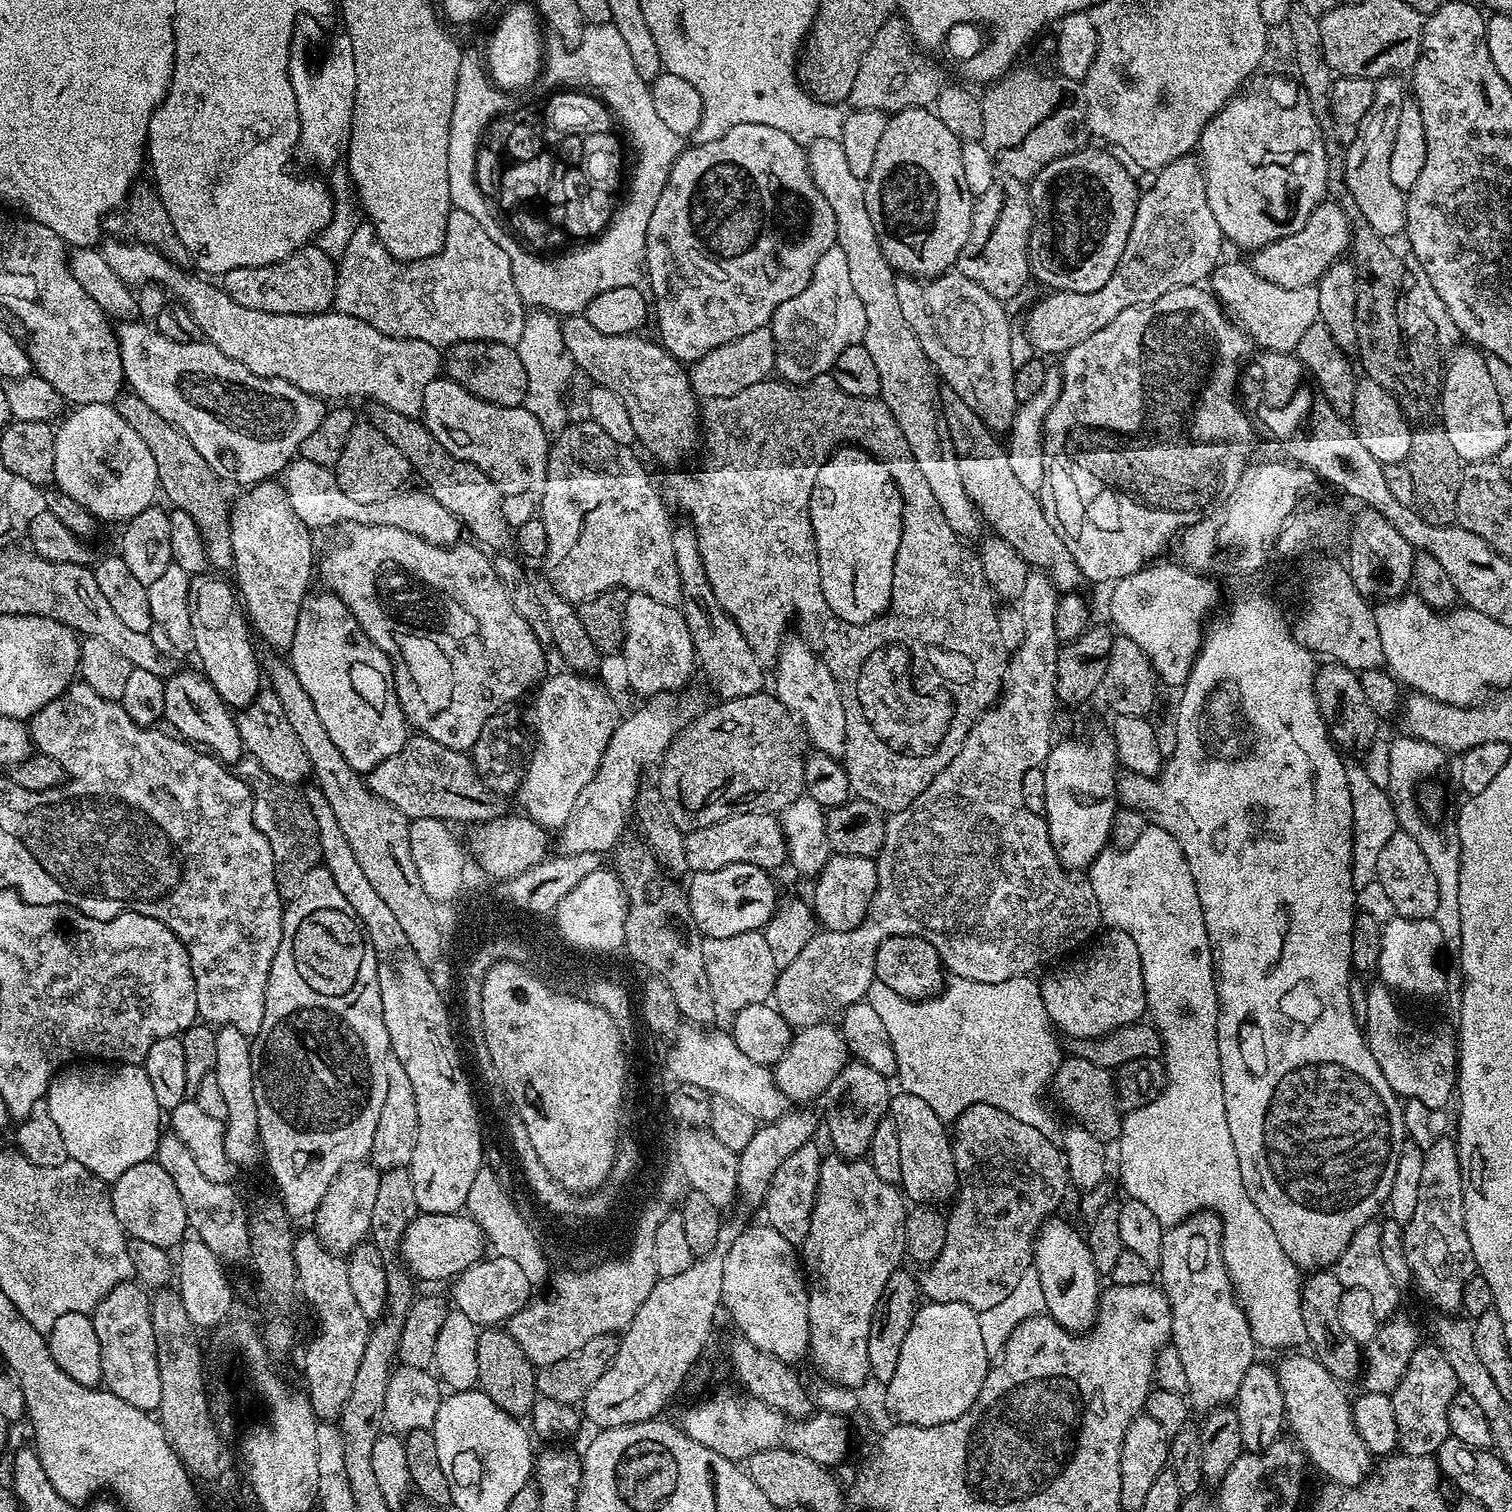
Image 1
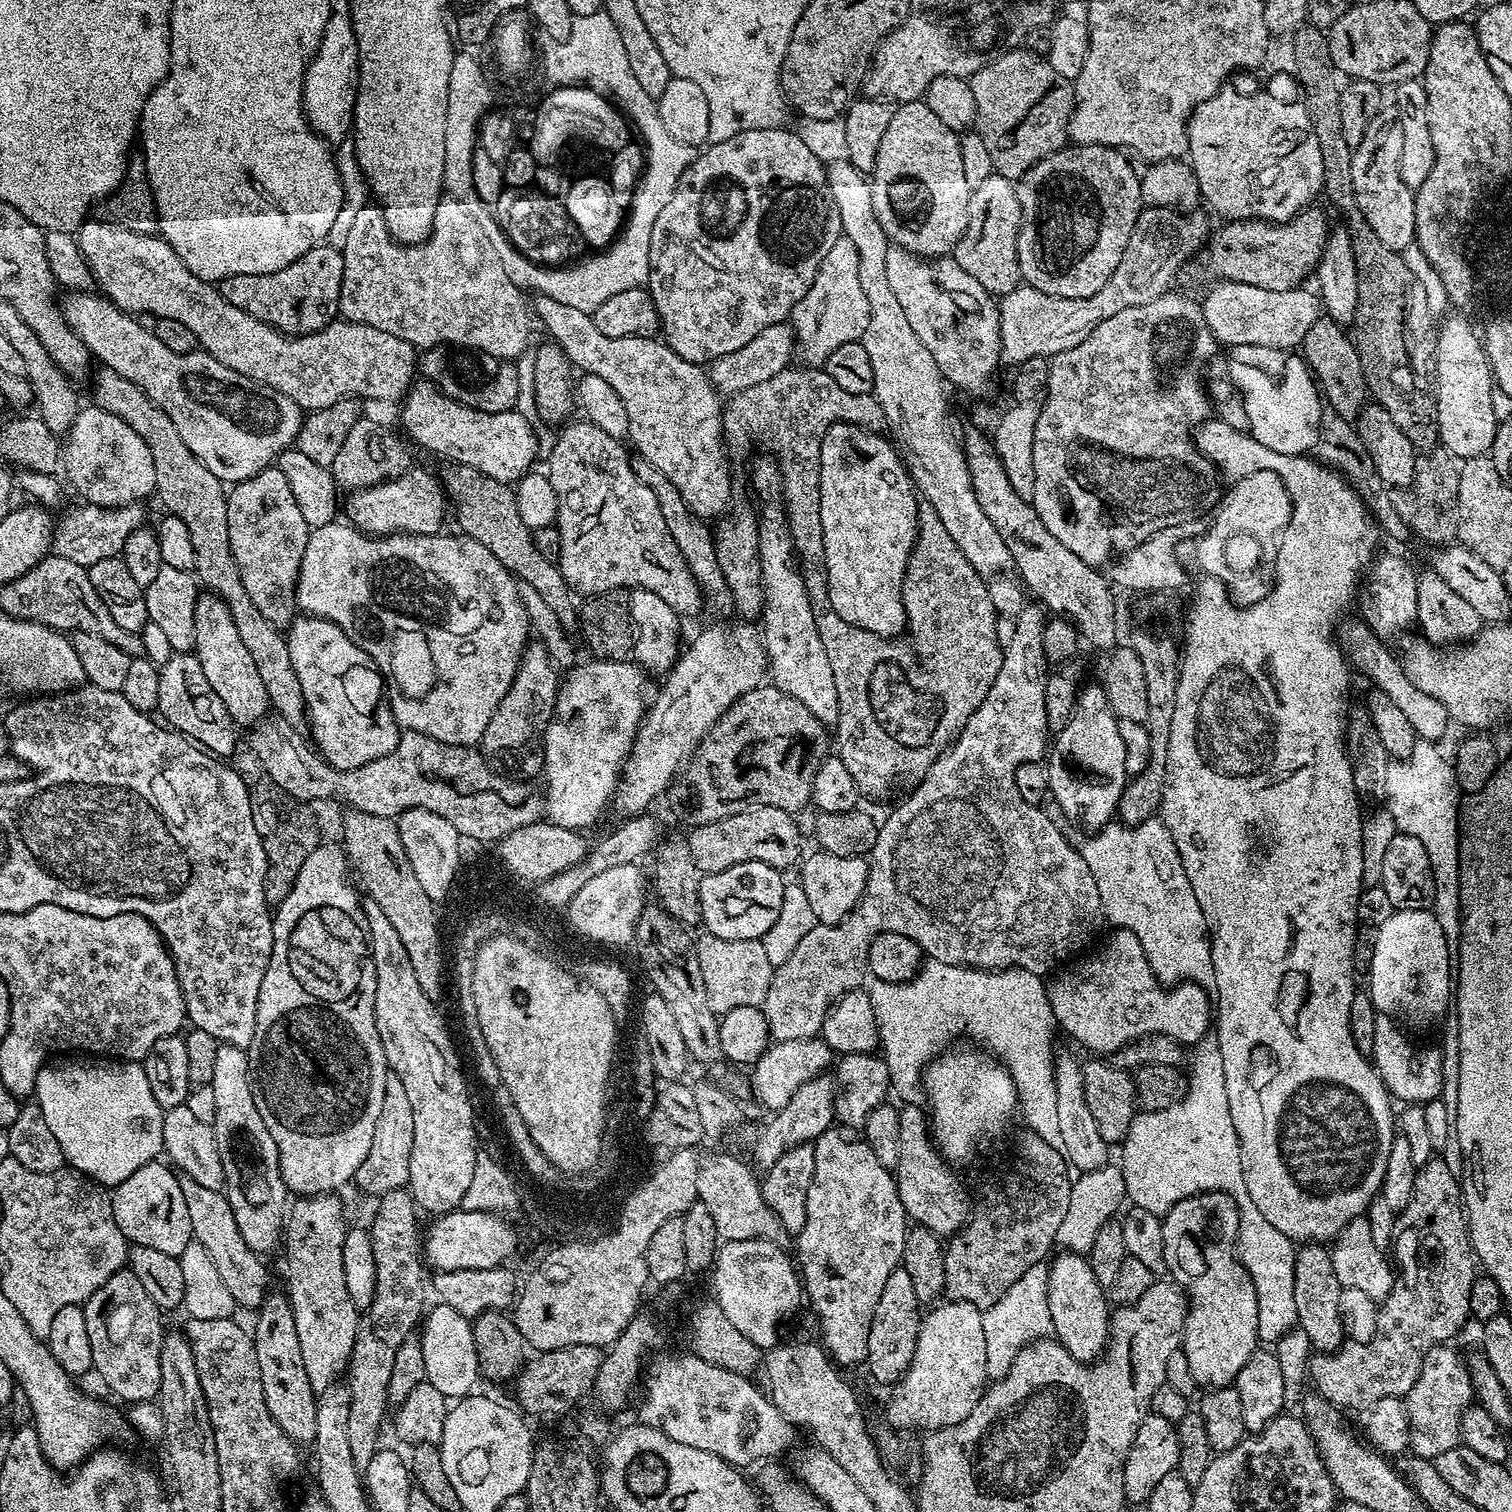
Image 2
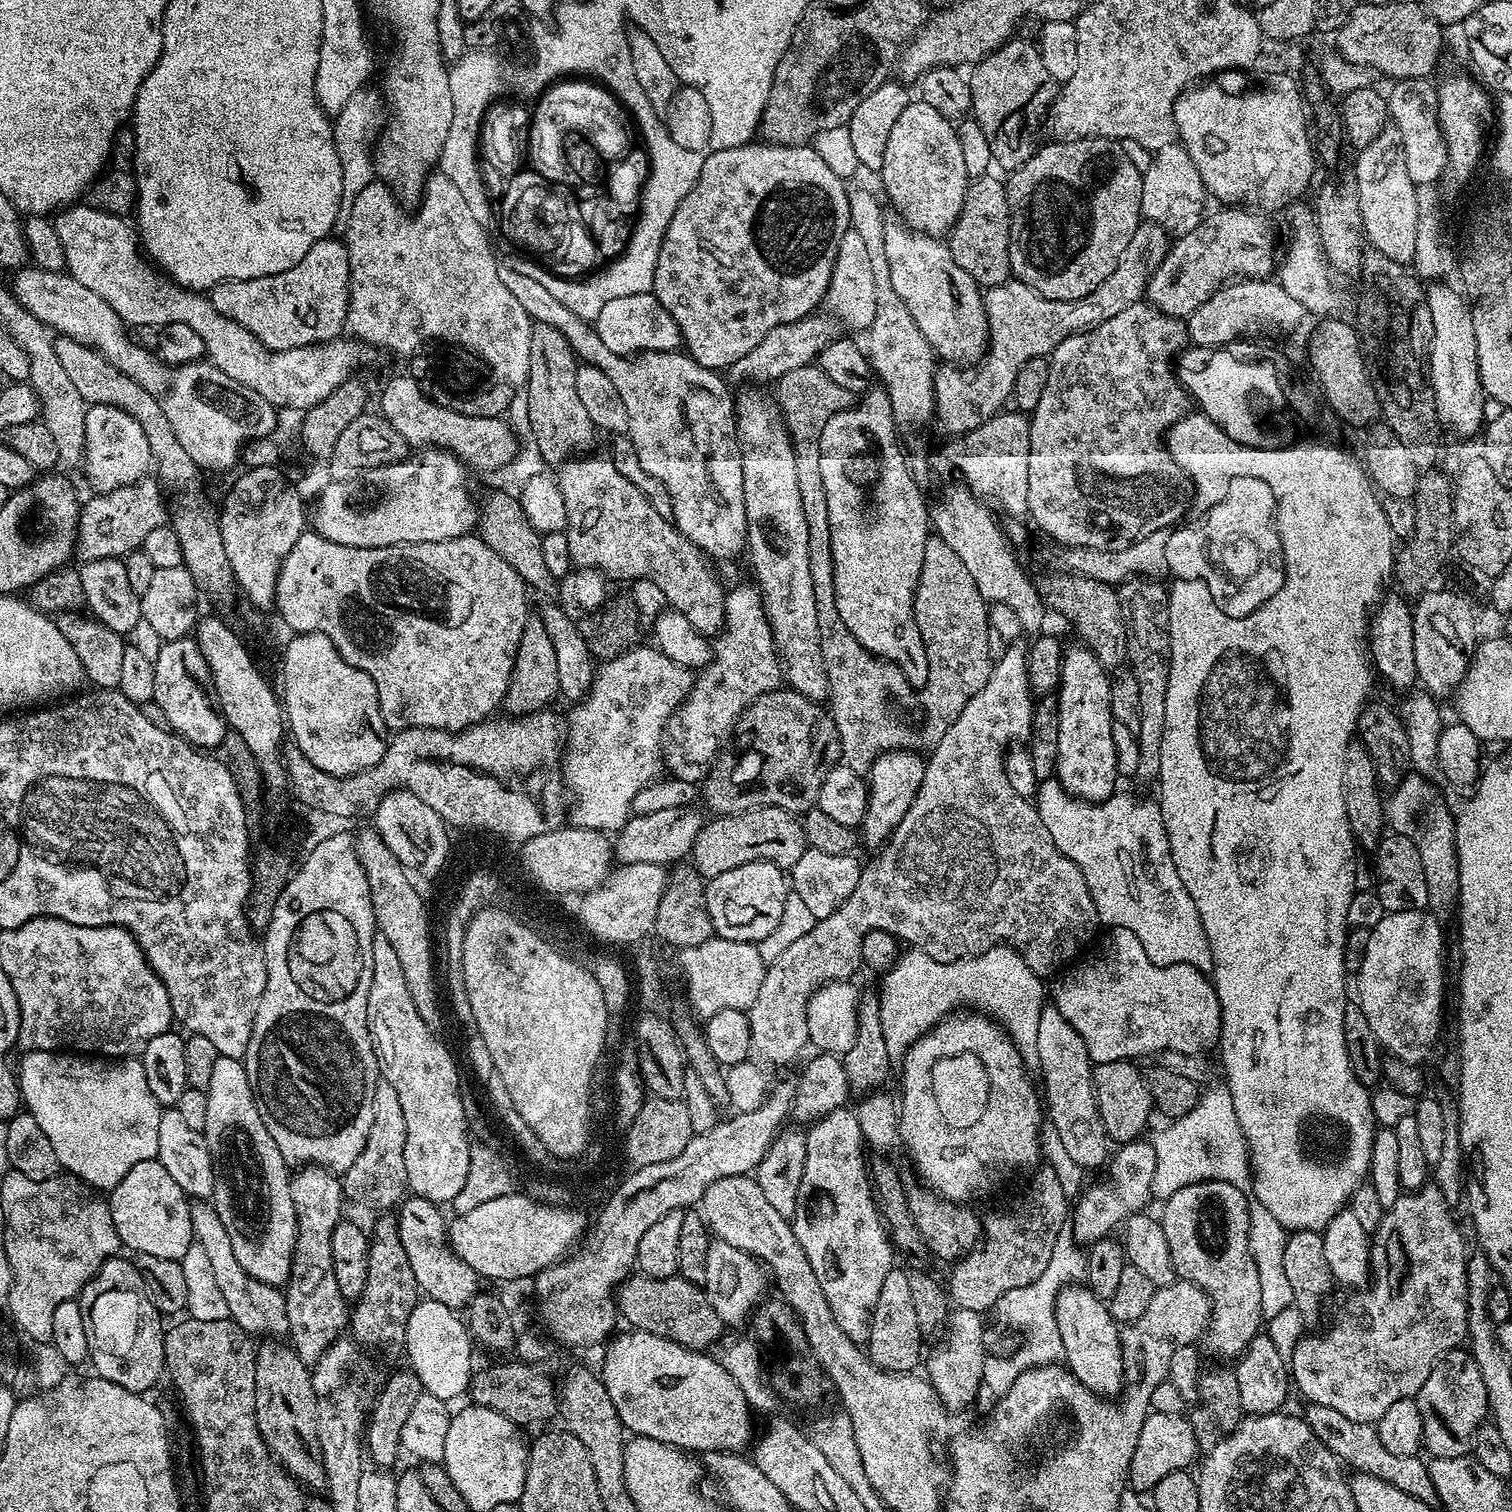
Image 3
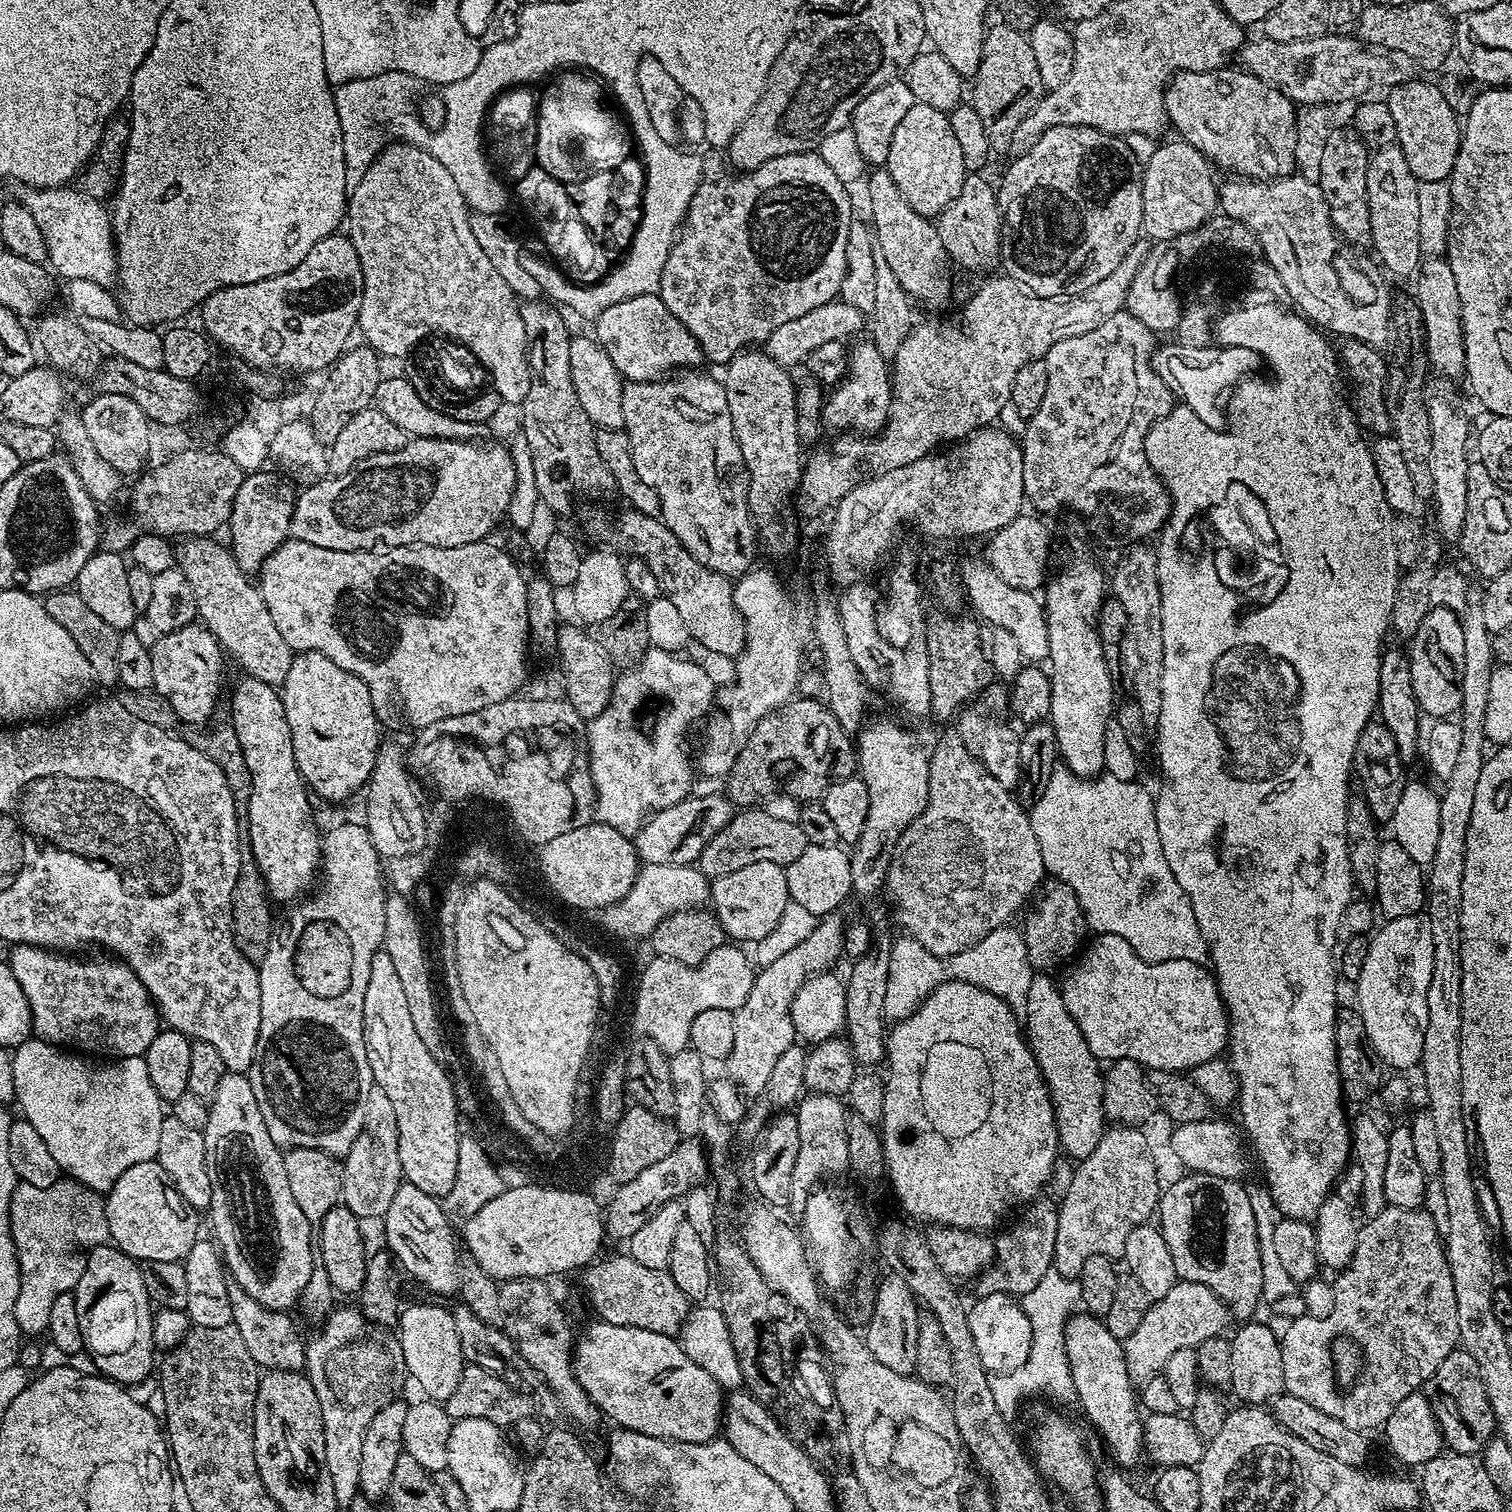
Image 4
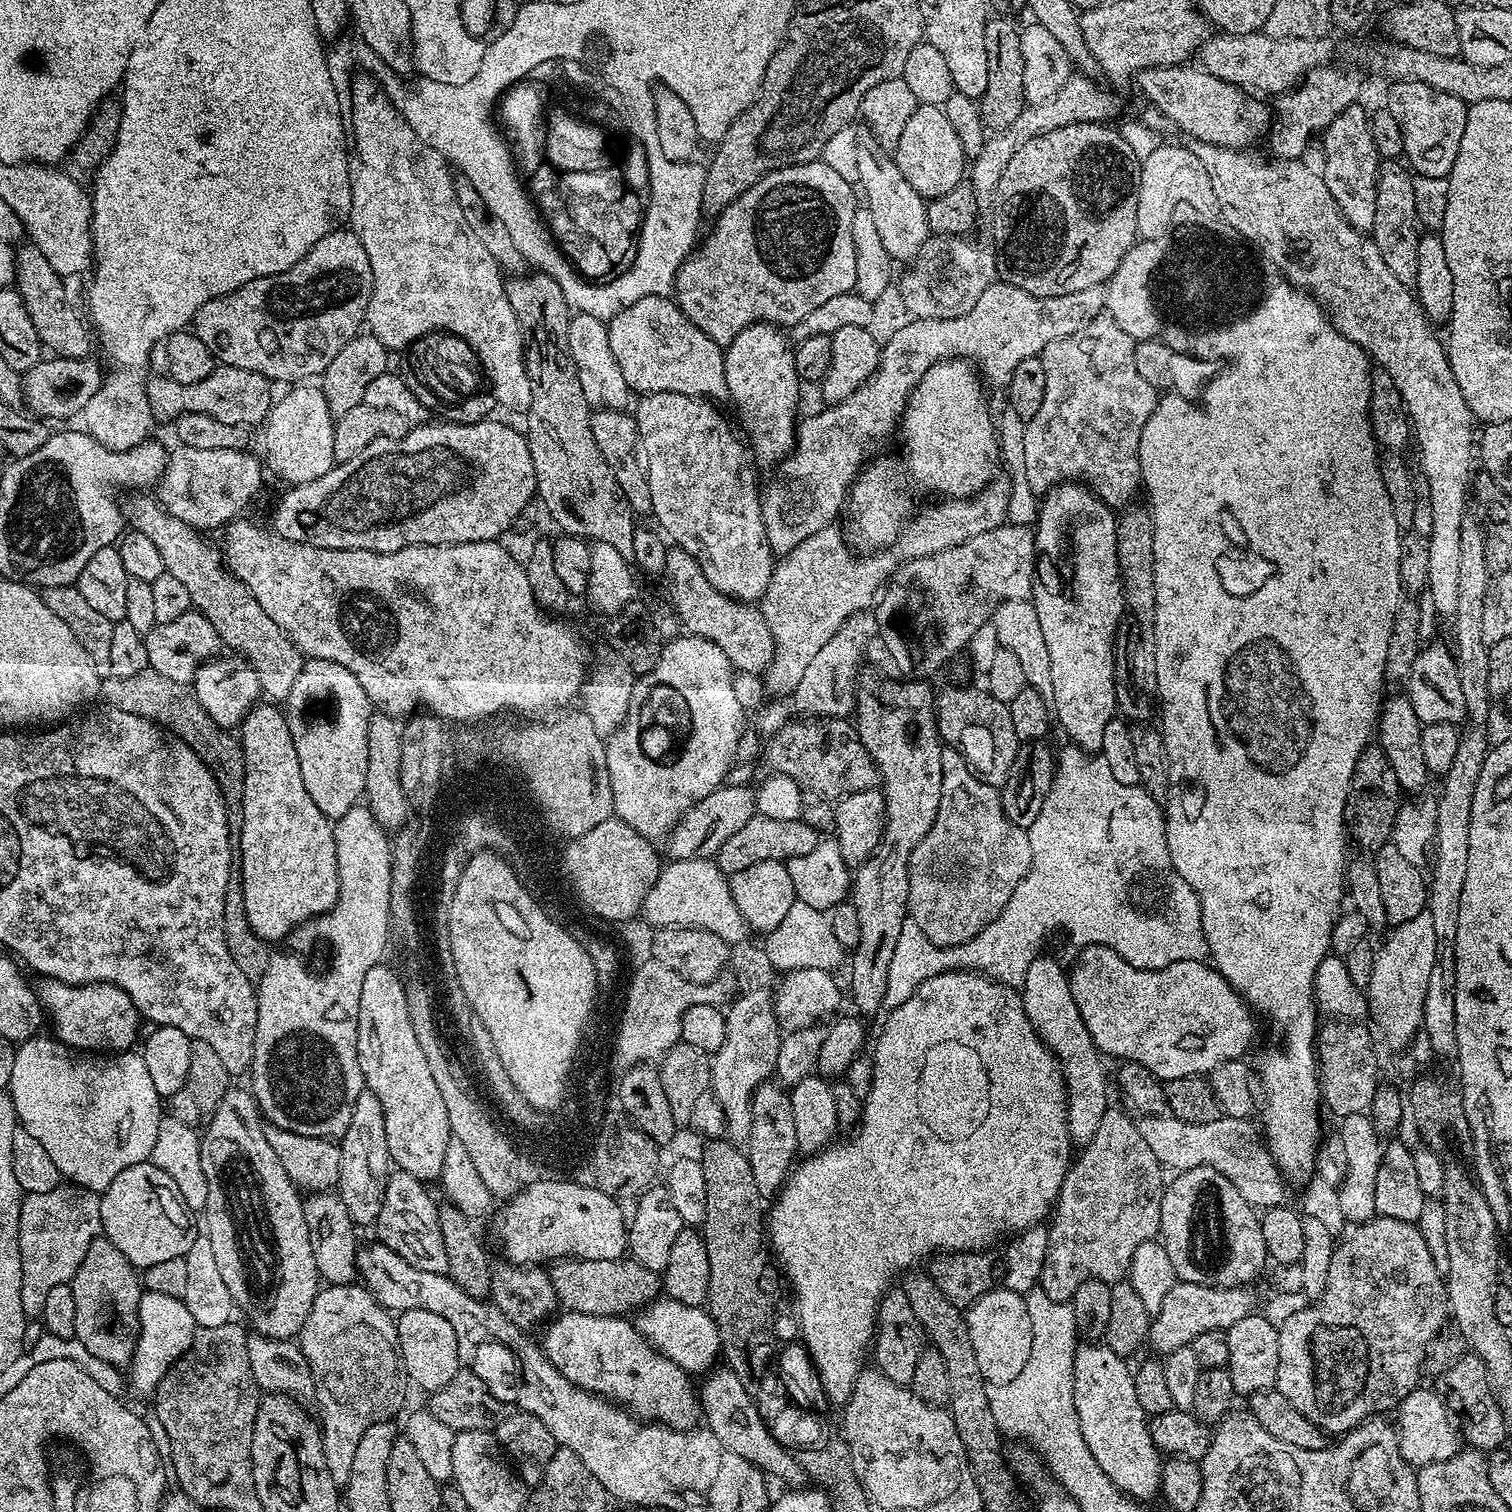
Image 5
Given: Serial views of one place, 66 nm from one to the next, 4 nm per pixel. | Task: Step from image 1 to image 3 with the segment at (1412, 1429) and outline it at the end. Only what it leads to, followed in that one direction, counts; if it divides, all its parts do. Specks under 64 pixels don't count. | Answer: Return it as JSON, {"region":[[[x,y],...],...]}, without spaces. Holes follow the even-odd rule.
{"region":[[[1463,1347],[1451,1348],[1430,1370],[1430,1378],[1426,1378],[1426,1382],[1422,1382],[1422,1390],[1414,1399],[1422,1414],[1423,1447],[1426,1452],[1428,1448],[1429,1457],[1458,1458],[1471,1453],[1474,1434],[1490,1416],[1486,1398],[1486,1382],[1482,1382],[1482,1370],[1478,1370],[1478,1362],[1474,1362],[1471,1351],[1465,1350]]]}

